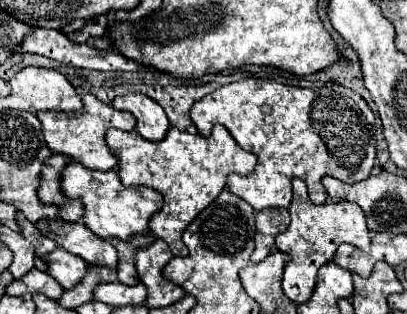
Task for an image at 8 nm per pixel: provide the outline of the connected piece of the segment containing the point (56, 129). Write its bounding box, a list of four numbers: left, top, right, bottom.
[37,93,135,171]

